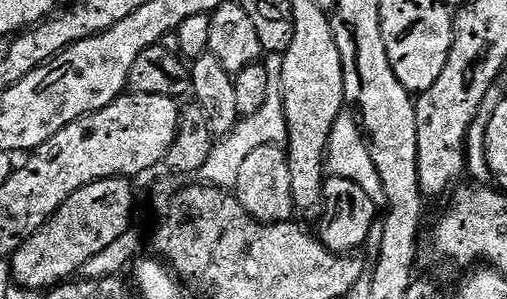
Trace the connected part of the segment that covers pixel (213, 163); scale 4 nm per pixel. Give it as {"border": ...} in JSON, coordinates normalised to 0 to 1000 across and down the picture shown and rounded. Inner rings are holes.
{"border":[[[525,177],[521,211],[529,224],[529,331],[505,385],[489,385],[475,395],[456,445],[424,468],[418,492],[418,518],[410,518],[410,545],[394,559],[389,589],[408,619],[426,619],[432,632],[460,635],[473,599],[473,559],[481,532],[505,492],[523,485],[556,485],[564,452],[564,391],[556,378],[556,181]]]}

